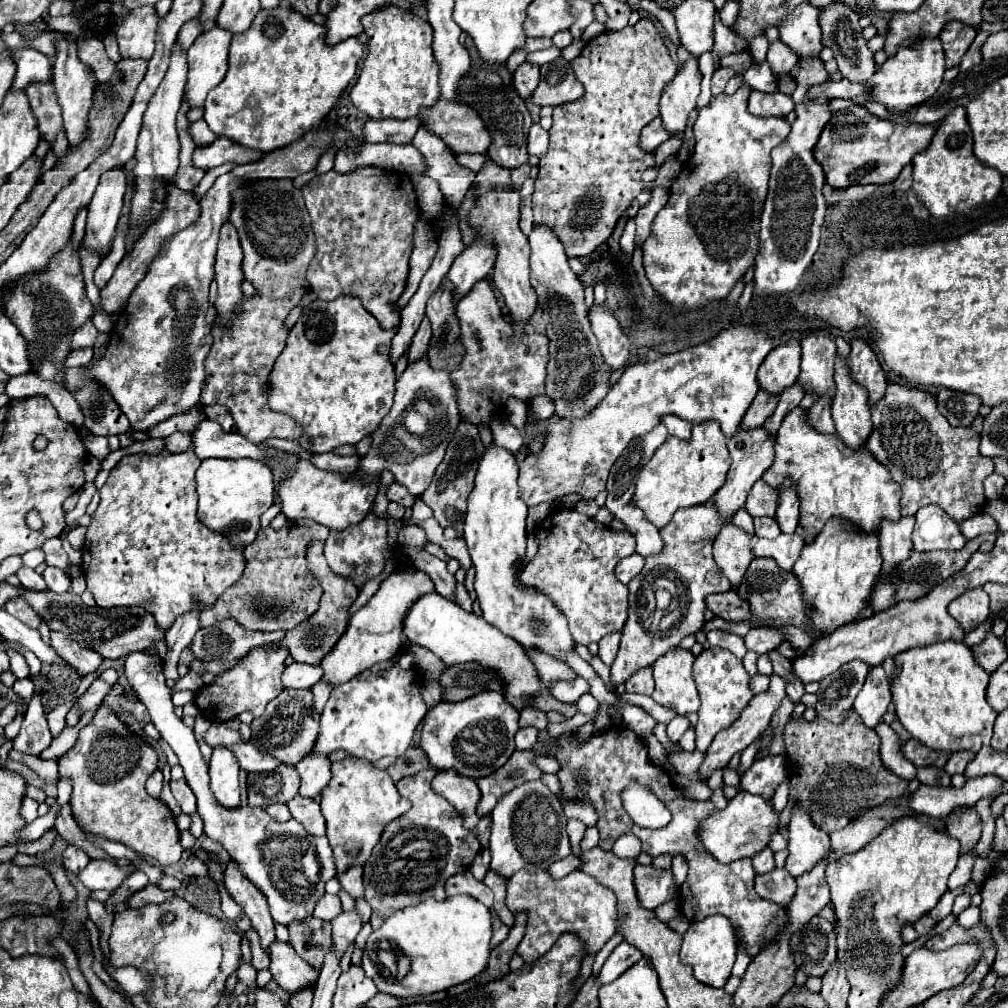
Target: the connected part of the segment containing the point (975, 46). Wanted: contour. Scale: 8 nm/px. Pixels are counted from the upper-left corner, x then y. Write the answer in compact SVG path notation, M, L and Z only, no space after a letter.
M979 30L977 32L977 38L973 40L973 44L969 46L969 50L965 52L965 56L963 56L963 60L961 60L961 64L959 64L959 70L961 72L967 72L967 70L971 70L973 66L977 66L979 62L981 62L981 46L983 46L983 42L987 40L987 32L983 32L983 30Z

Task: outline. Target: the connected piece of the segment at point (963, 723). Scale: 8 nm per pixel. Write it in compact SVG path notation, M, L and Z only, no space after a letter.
M935 642L923 648L911 648L905 650L895 658L899 662L899 676L891 684L893 702L897 708L897 716L905 730L911 734L911 738L919 740L931 750L937 752L979 752L981 746L989 746L991 734L993 734L993 722L997 718L997 712L987 704L985 690L989 682L989 674L975 662L971 650L963 642Z

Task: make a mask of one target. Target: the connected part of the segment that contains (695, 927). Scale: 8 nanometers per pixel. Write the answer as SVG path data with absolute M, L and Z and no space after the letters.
M709 916L701 922L693 922L683 936L681 962L693 968L693 974L699 982L711 988L723 988L731 976L731 968L737 956L737 938L731 926L731 920L725 916Z

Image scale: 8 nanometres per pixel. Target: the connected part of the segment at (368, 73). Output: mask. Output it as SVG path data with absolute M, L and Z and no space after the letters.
M385 6L363 16L363 28L369 42L363 70L351 90L353 106L375 120L405 120L417 116L421 106L433 106L439 100L439 64L431 48L433 30L429 22L411 10Z

